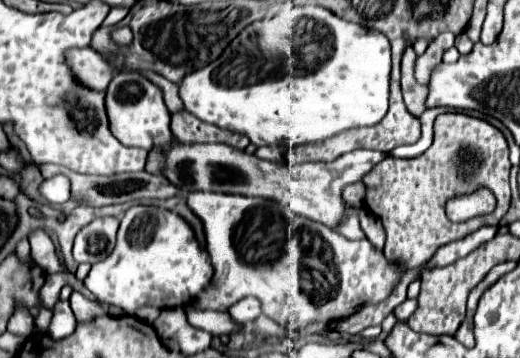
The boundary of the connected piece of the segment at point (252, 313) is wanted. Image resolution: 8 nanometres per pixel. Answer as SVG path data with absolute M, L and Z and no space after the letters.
M246 297L244 301L238 301L228 312L236 325L246 327L248 323L256 321L258 317L262 317L262 305L254 297Z

